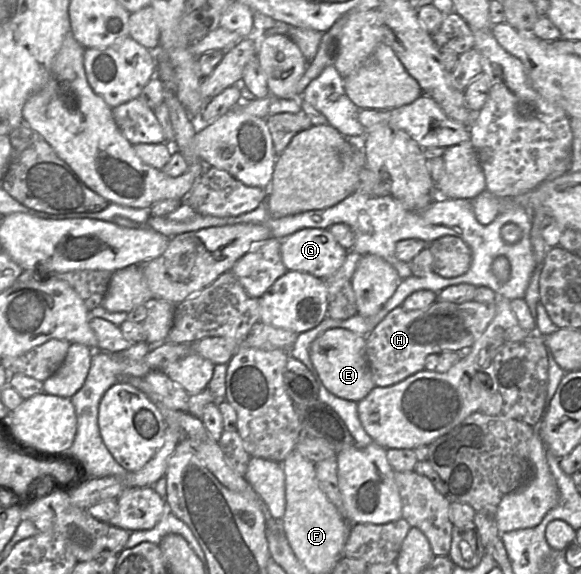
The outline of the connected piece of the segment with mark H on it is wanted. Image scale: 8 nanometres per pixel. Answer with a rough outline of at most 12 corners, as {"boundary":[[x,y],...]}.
{"boundary":[[495,301],[395,308],[366,336],[375,386],[466,352]]}

